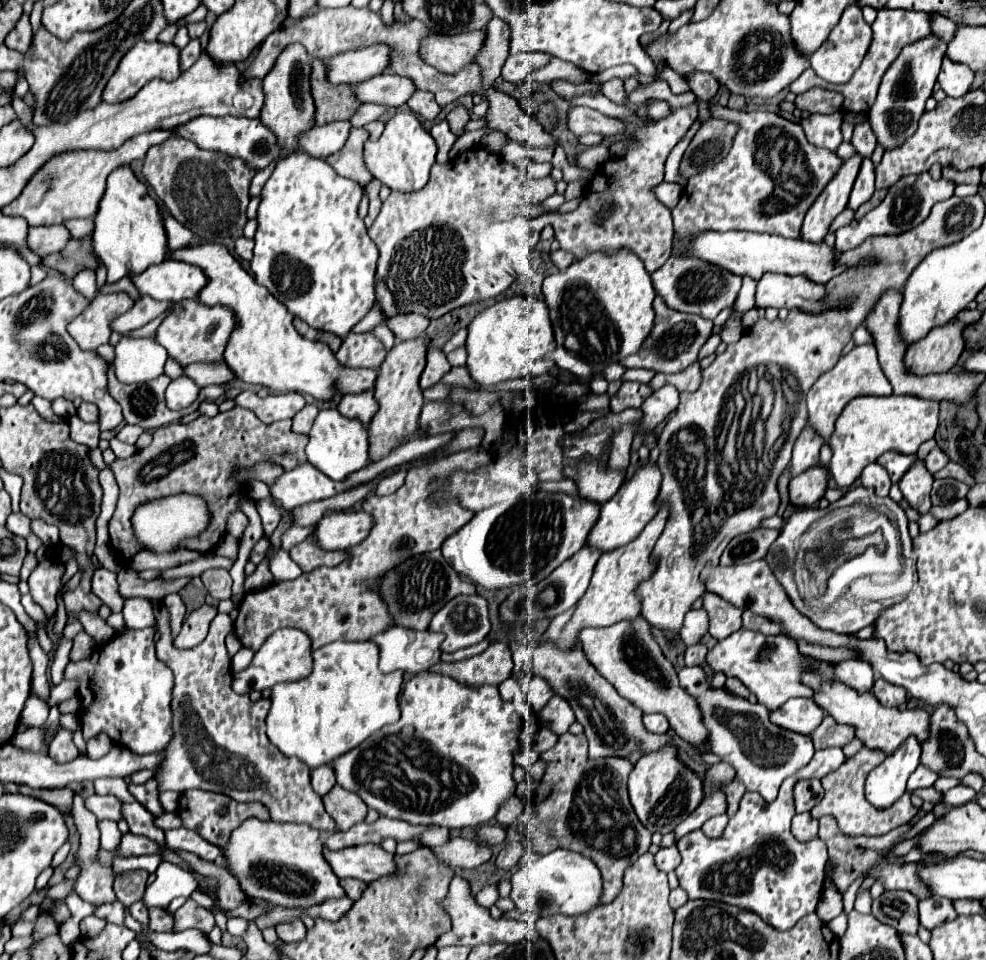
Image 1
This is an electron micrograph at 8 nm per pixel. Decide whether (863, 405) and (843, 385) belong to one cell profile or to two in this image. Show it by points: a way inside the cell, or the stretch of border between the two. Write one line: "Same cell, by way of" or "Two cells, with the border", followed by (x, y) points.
Two cells, with the border (827, 442), (834, 433), (837, 417), (842, 413), (846, 404), (849, 404), (854, 398), (869, 395), (891, 396), (893, 393)

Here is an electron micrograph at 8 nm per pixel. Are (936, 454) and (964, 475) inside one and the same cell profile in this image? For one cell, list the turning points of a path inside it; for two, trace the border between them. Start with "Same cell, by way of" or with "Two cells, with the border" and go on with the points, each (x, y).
Two cells, with the border (933, 475), (936, 474), (936, 472), (943, 470), (949, 461)

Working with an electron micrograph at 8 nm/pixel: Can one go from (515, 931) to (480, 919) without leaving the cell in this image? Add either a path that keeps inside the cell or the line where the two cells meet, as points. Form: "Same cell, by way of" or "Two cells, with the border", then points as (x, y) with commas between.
Same cell, by way of (495, 931)

